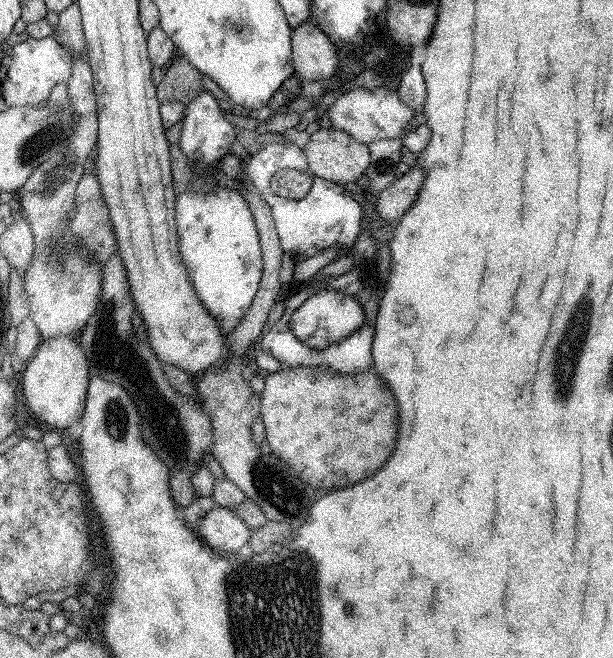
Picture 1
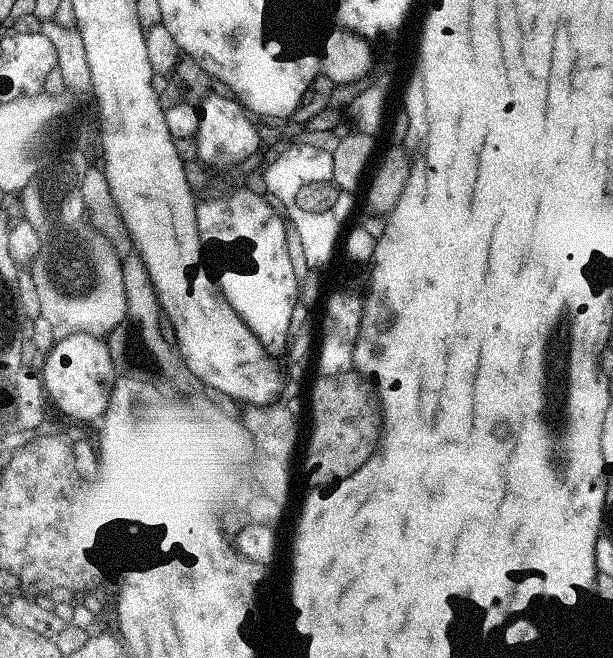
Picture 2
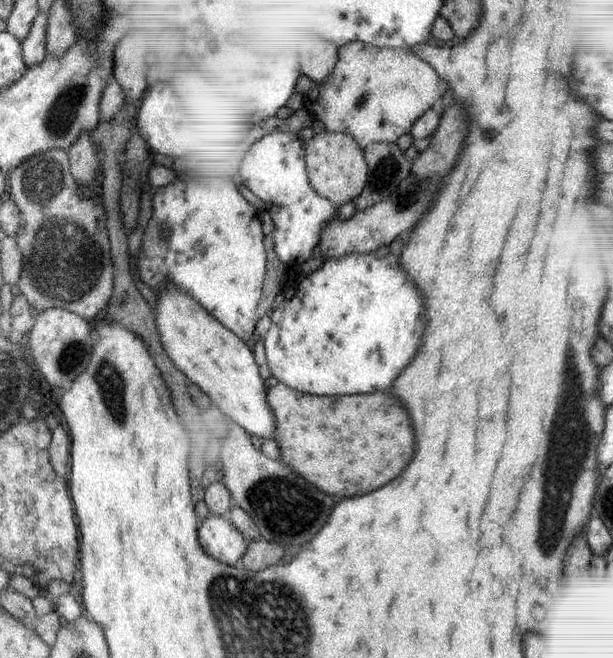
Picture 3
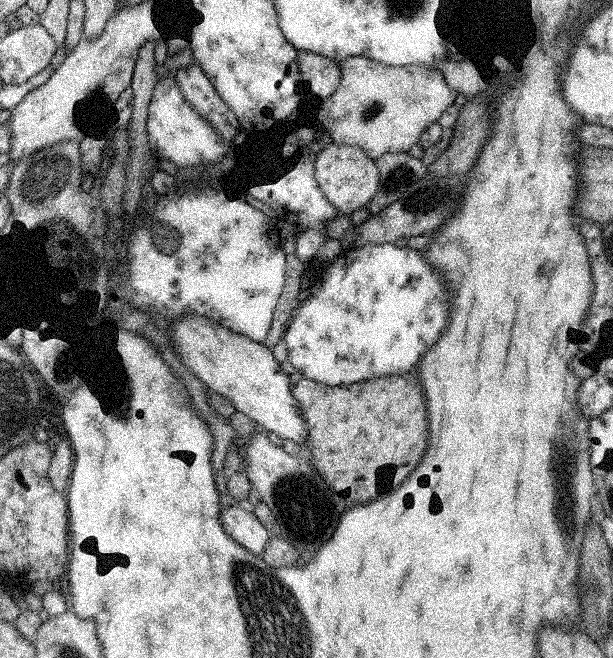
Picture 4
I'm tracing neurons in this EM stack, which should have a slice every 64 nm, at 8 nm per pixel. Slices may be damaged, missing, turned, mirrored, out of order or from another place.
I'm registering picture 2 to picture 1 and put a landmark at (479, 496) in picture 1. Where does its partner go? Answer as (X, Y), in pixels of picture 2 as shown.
(459, 484)

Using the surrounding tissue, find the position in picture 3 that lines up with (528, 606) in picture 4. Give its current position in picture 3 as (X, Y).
(507, 596)

